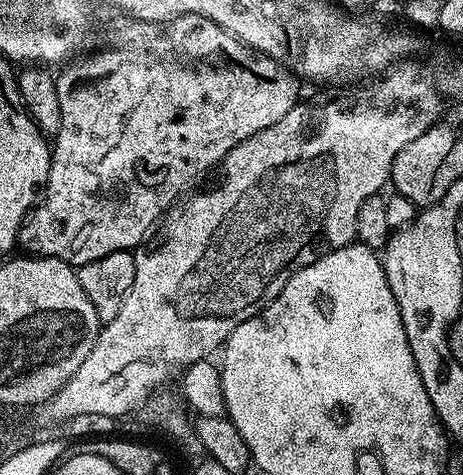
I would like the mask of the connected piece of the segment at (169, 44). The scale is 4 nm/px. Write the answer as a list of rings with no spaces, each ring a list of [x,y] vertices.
[[[180,16],[171,22],[162,24],[142,20],[125,22],[125,25],[114,34],[109,48],[95,53],[94,56],[88,56],[81,58],[86,58],[86,60],[78,59],[76,63],[69,66],[74,66],[74,68],[66,67],[64,69],[66,72],[57,80],[59,130],[51,144],[49,180],[43,189],[43,199],[25,217],[17,235],[17,244],[25,247],[22,249],[26,253],[59,258],[74,266],[95,262],[95,258],[104,258],[106,254],[136,249],[144,241],[141,239],[148,234],[149,227],[153,223],[156,225],[174,207],[173,199],[196,176],[203,175],[208,168],[216,169],[220,165],[221,159],[232,148],[239,146],[239,142],[251,138],[253,134],[259,134],[259,130],[267,130],[267,126],[275,126],[275,122],[279,122],[279,118],[283,118],[283,114],[287,114],[287,110],[291,110],[299,102],[299,95],[297,96],[299,80],[289,69],[284,68],[275,58],[247,47],[246,44],[239,42],[219,26],[215,26],[215,22],[202,16]]]

